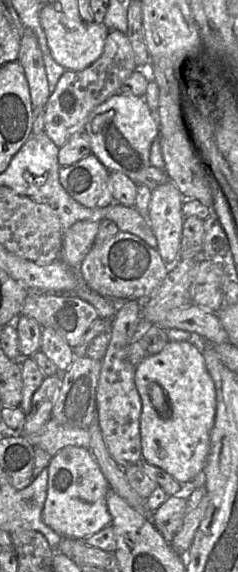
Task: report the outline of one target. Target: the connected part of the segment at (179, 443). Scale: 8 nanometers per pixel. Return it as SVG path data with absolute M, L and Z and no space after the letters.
M169 341L161 352L148 356L135 369L135 385L142 403L142 460L163 469L179 483L194 481L202 473L215 420L216 390L200 343L206 342Z

